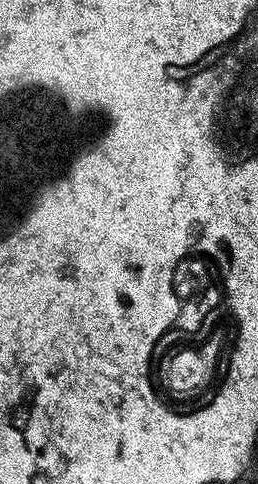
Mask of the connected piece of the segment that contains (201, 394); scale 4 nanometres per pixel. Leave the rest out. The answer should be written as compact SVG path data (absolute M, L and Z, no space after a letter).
M223 299L217 313L217 323L205 327L203 333L189 335L171 329L171 333L157 336L157 341L148 351L147 369L157 373L149 379L149 383L157 389L159 403L173 409L177 418L188 418L191 409L197 409L197 413L213 409L217 397L221 397L221 393L225 393L225 385L229 385L229 373L233 373L233 361L237 358L240 344L239 334L237 310L230 299Z

